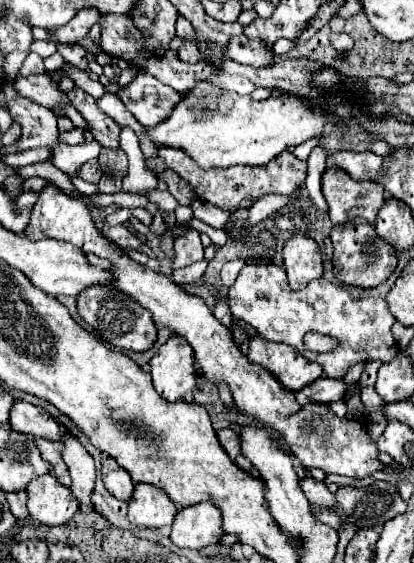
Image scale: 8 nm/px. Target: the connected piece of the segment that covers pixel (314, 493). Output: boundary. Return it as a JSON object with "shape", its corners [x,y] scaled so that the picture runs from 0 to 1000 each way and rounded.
{"shape":[[[734,838],[734,845],[720,853],[734,881],[744,885],[744,892],[754,892],[758,899],[773,902],[802,902],[807,899],[807,877],[792,874],[783,856],[763,856],[749,838]]]}

